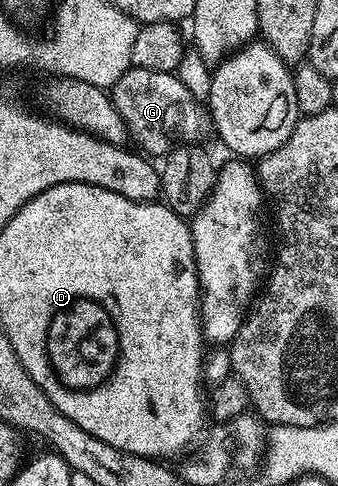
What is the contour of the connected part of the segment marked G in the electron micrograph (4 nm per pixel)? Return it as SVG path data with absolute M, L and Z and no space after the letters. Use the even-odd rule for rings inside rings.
M133 67L122 74L120 81L114 83L112 98L120 117L124 117L124 121L128 125L131 140L135 144L138 142L143 147L141 150L147 156L165 157L170 154L172 145L194 145L198 143L196 141L198 134L202 131L204 111L203 108L202 111L198 108L201 107L199 100L192 97L192 93L186 88L184 81L178 78L177 74L169 71L149 71L143 67Z

